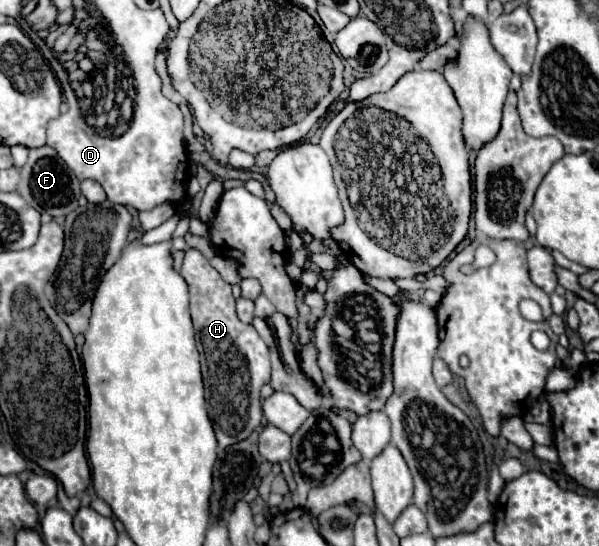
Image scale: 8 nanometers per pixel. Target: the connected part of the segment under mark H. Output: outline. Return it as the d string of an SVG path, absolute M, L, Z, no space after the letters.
M186 251L180 273L190 287L190 313L200 351L202 377L206 387L206 409L214 425L218 447L224 449L250 437L250 433L262 421L260 389L262 385L270 383L268 347L252 325L246 325L238 319L232 287L220 277L220 273L200 251Z

